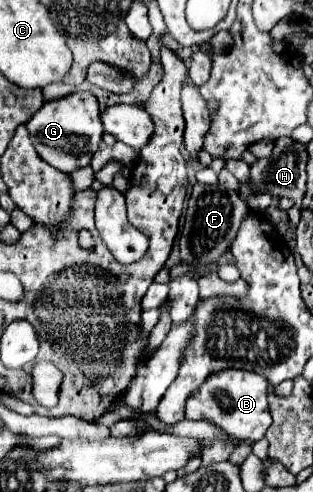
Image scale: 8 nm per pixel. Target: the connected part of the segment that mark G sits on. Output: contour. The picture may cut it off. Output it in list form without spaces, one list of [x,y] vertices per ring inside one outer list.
[[[77,89],[67,97],[47,101],[31,117],[31,121],[27,121],[27,129],[43,161],[47,161],[63,173],[83,169],[91,163],[91,157],[99,149],[103,135],[103,125],[99,121],[99,103],[89,89]]]

